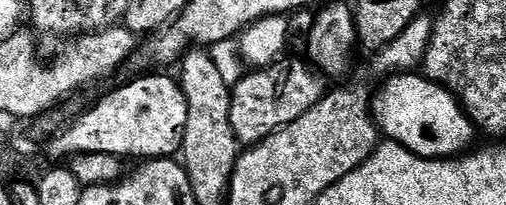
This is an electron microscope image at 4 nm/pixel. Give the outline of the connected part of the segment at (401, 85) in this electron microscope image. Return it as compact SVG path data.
M417 71L390 75L380 84L381 90L372 94L371 108L378 130L388 140L411 150L416 157L434 159L453 159L470 148L474 123L448 89Z

